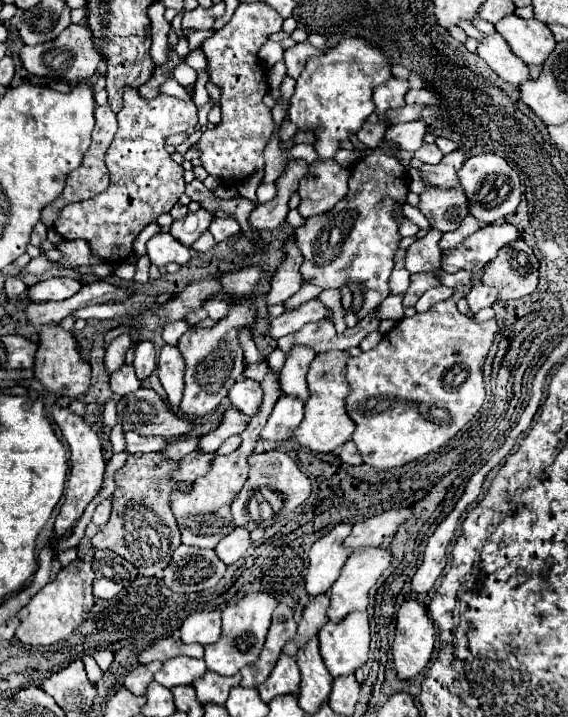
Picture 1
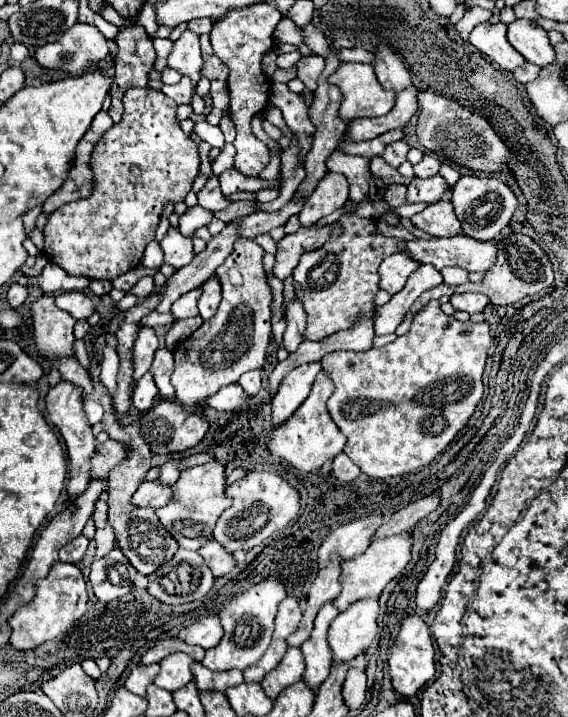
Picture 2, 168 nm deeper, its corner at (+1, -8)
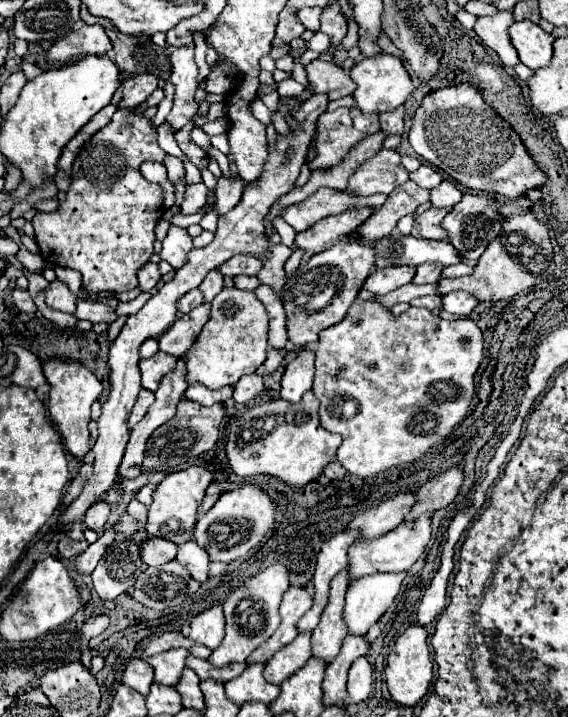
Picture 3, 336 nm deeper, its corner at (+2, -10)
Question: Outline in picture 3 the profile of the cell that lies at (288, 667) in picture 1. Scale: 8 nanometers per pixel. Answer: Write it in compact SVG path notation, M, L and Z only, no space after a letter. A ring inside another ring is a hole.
M312 632L298 634L286 648L280 648L264 668L264 678L272 684L282 684L288 676L298 672L310 658L312 658L312 646L310 646Z

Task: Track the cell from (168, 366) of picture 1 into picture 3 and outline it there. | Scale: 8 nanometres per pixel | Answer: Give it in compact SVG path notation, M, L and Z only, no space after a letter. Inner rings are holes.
M156 352L152 358L140 360L138 368L142 374L142 388L156 392L164 374L168 374L174 366L176 366L176 358L170 354L164 354L164 352Z

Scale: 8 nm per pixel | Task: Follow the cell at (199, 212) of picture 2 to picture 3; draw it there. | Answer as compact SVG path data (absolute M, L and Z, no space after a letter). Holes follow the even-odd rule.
M200 182L200 184L186 184L186 192L184 192L184 202L182 202L182 212L184 214L194 214L196 210L200 210L206 204L206 192L208 188Z

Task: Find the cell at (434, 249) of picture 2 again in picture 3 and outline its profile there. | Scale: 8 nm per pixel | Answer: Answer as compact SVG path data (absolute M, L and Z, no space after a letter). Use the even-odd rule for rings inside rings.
M392 234L376 240L376 268L386 266L420 266L424 262L440 262L440 264L458 264L462 258L456 254L450 242L436 242L436 240L422 240L414 236Z

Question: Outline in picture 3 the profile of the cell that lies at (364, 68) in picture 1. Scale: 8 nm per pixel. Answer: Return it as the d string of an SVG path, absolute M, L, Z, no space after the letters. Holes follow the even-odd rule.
M378 54L378 56L372 56L372 58L364 58L360 60L352 70L350 70L350 78L356 82L356 92L354 92L354 98L356 98L356 106L362 110L362 112L390 112L394 108L398 108L400 104L406 102L406 98L410 96L410 92L414 90L412 86L412 80L410 80L410 74L408 70L404 68L402 60L398 56L392 56L392 54Z

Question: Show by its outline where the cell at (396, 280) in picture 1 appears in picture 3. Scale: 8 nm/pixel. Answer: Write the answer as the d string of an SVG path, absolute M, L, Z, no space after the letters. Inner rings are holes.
M394 266L394 268L378 268L374 270L366 282L364 288L376 296L382 296L386 292L392 292L408 282L412 282L416 274L416 268L406 268L406 266Z

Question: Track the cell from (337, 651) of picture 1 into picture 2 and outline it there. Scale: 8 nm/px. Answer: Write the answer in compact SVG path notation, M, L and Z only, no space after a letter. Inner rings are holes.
M369 598L351 604L331 622L327 642L333 652L333 664L349 664L367 652L377 634L377 614L377 598Z

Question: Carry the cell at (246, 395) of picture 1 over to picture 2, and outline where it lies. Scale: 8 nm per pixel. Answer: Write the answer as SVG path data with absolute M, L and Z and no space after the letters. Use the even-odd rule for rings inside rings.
M229 384L229 386L223 386L215 396L211 396L207 400L209 406L213 406L215 410L237 410L241 408L245 402L247 402L249 394L245 390L241 390L239 384Z

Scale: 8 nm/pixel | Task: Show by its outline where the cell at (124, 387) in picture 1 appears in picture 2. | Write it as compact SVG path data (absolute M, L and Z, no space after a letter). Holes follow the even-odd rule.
M143 328L137 334L135 346L133 346L133 360L135 360L135 366L133 366L133 386L151 368L153 354L155 354L157 346L159 346L159 342L157 342L157 336L155 336L153 328Z

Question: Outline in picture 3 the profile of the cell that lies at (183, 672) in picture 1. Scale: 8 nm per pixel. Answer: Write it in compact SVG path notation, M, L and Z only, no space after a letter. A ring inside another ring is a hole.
M172 648L154 656L146 656L144 660L154 668L156 672L156 684L164 684L164 686L176 686L182 670L184 670L184 660L188 656L186 648Z

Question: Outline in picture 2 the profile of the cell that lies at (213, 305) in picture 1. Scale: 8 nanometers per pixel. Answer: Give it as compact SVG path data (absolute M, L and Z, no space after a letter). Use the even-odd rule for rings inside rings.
M211 278L203 284L203 294L199 298L199 314L205 322L215 316L219 302L221 302L221 286L219 286L217 280Z

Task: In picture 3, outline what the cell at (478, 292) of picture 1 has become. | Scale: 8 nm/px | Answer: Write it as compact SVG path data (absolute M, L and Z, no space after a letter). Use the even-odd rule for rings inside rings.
M450 292L450 294L442 296L442 304L444 304L444 310L450 314L468 316L474 310L474 306L478 304L478 300L468 292Z

